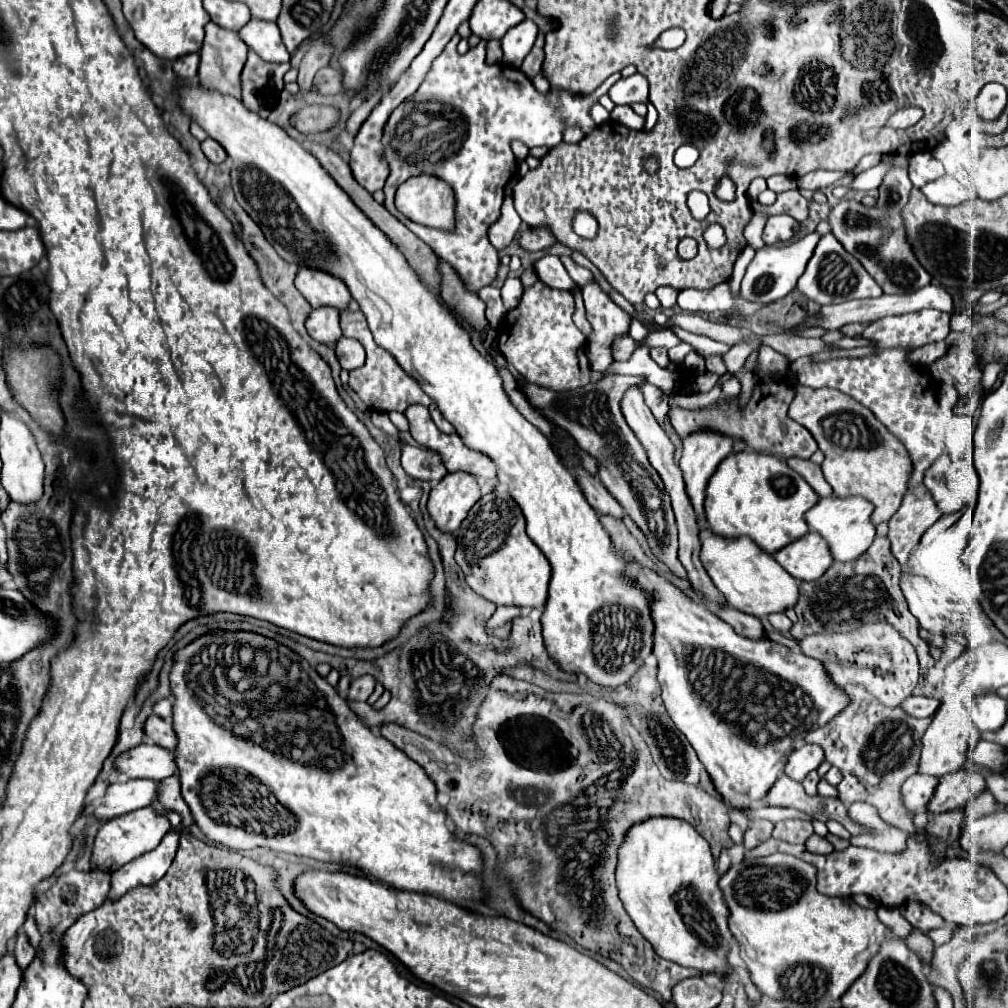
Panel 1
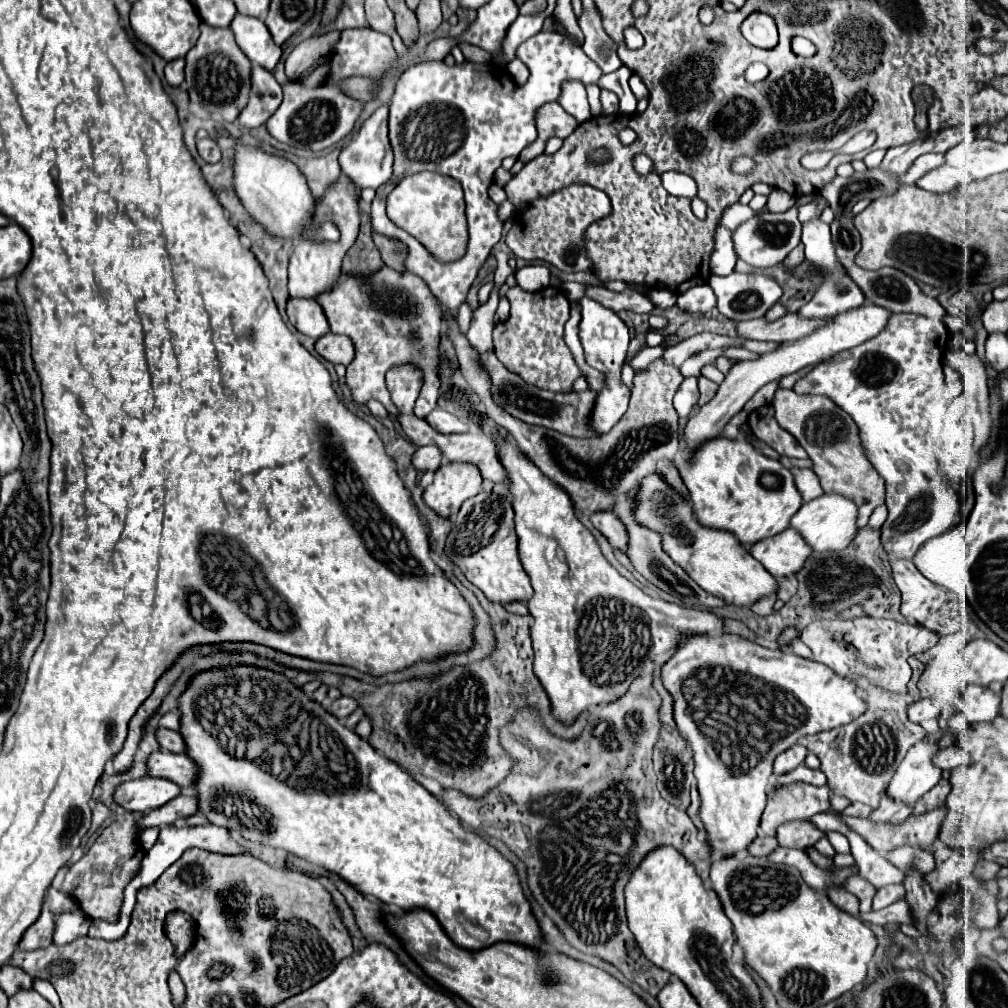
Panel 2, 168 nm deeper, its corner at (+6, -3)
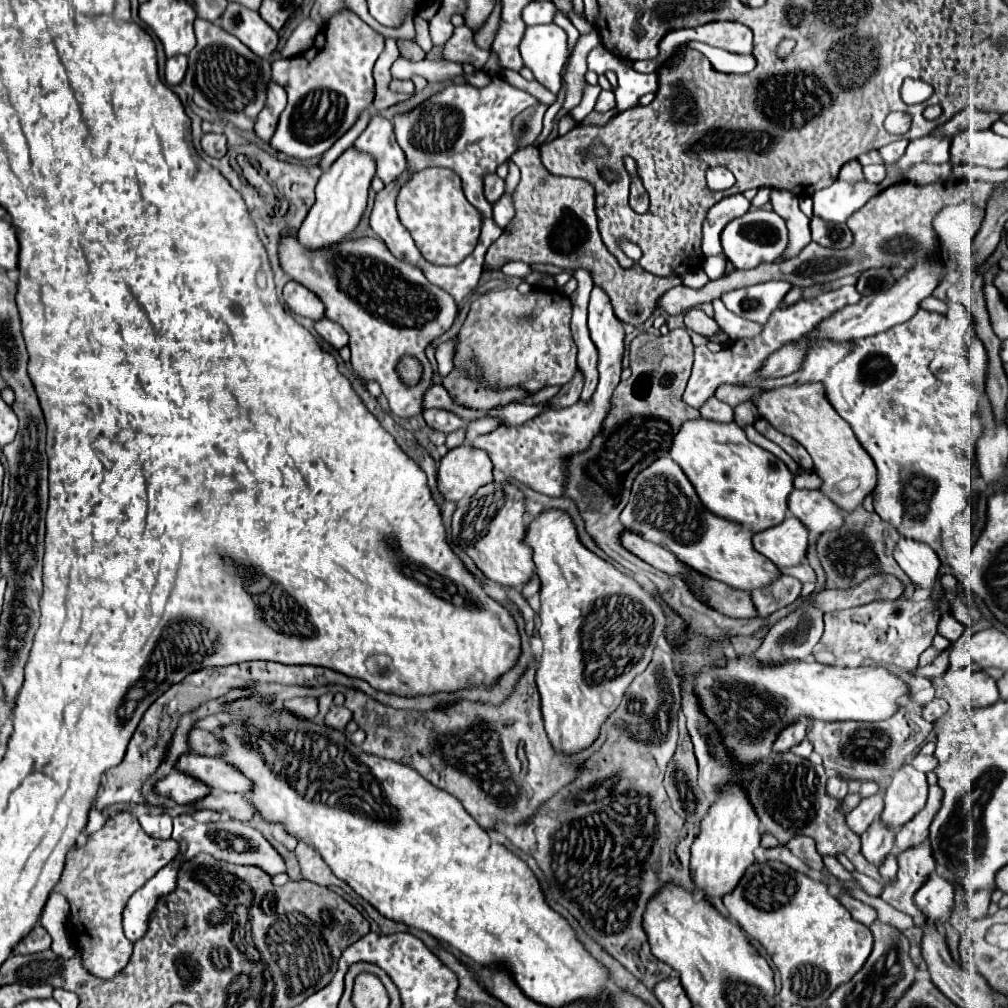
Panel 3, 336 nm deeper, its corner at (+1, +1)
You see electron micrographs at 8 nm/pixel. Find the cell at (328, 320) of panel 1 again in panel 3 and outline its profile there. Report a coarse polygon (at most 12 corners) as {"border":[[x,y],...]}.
{"border":[[285,284],[283,298],[291,312],[311,318],[325,316],[321,300],[305,286]]}

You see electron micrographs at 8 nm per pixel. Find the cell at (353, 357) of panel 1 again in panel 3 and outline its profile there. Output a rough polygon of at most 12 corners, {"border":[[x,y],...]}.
{"border":[[327,320],[315,322],[315,330],[327,344],[341,350],[349,344],[339,324]]}

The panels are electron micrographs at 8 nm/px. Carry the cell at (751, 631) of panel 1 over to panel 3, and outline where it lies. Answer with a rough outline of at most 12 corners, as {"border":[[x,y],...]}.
{"border":[[565,510],[525,544],[557,752],[593,744],[669,618]]}

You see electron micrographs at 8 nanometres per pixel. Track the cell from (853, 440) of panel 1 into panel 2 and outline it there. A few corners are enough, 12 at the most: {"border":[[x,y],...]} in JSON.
{"border":[[782,388],[774,418],[808,452],[826,494],[884,504],[852,418],[826,396]]}

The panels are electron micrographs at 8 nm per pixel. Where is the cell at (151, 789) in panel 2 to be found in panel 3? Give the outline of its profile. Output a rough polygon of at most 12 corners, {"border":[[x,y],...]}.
{"border":[[173,770],[157,780],[157,796],[193,804],[209,794],[203,782]]}

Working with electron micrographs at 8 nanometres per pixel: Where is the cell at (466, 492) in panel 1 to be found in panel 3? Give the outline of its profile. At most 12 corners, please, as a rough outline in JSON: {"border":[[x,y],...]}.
{"border":[[457,446],[441,458],[437,488],[449,502],[493,482],[485,450]]}

